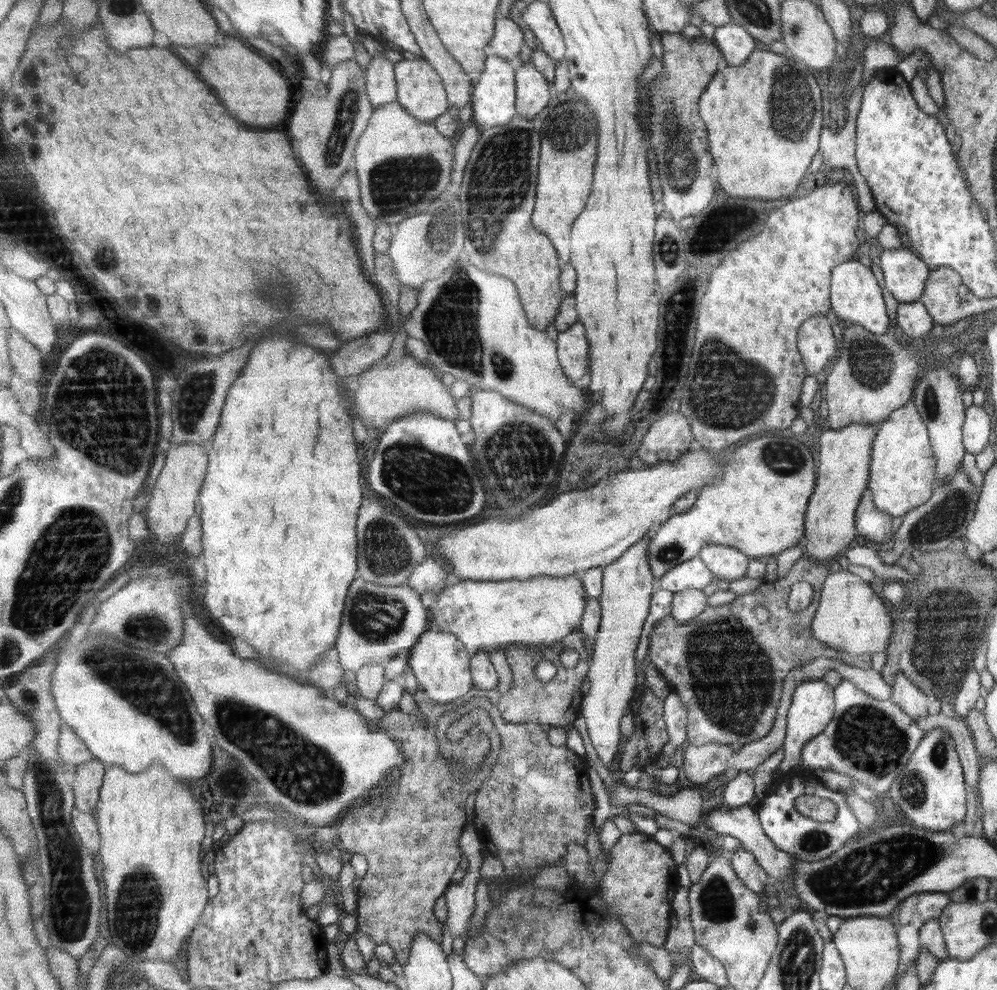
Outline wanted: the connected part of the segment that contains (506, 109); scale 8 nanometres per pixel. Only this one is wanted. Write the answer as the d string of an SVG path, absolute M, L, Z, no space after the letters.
M489 55L485 70L473 83L472 110L473 119L479 127L506 126L513 119L518 118L516 109L516 69L502 56Z

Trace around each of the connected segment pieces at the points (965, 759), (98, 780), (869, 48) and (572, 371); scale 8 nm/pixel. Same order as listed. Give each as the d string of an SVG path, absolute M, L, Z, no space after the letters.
M945 713L927 715L925 718L916 718L914 723L924 731L932 728L942 728L954 742L954 749L962 768L964 786L976 788L978 786L978 754L973 739L963 719Z
M94 758L76 767L72 787L76 793L76 808L81 812L95 812L100 802L107 764Z
M877 37L869 39L869 43L863 49L863 68L860 80L863 86L867 84L877 69L895 67L898 63L896 50L891 45L879 41Z
M577 321L573 328L558 333L558 356L565 372L573 386L586 386L591 378L589 370L590 344L585 325Z

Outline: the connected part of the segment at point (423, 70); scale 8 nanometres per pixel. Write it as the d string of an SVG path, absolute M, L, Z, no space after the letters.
M425 58L402 59L395 65L398 101L423 122L432 122L449 110L448 92L441 75Z

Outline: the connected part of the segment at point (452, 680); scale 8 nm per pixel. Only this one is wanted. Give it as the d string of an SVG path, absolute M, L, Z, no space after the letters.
M425 631L416 646L407 654L418 685L424 688L429 698L442 704L451 704L474 687L472 678L472 654L457 638L456 634L447 631Z

